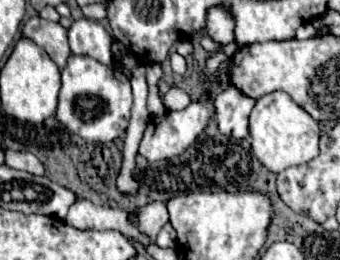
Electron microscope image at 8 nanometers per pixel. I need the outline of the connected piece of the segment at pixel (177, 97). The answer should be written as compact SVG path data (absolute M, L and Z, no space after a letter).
M172 86L168 90L168 94L164 96L164 104L166 104L168 110L184 110L190 103L190 96L182 88L178 88L178 86Z

